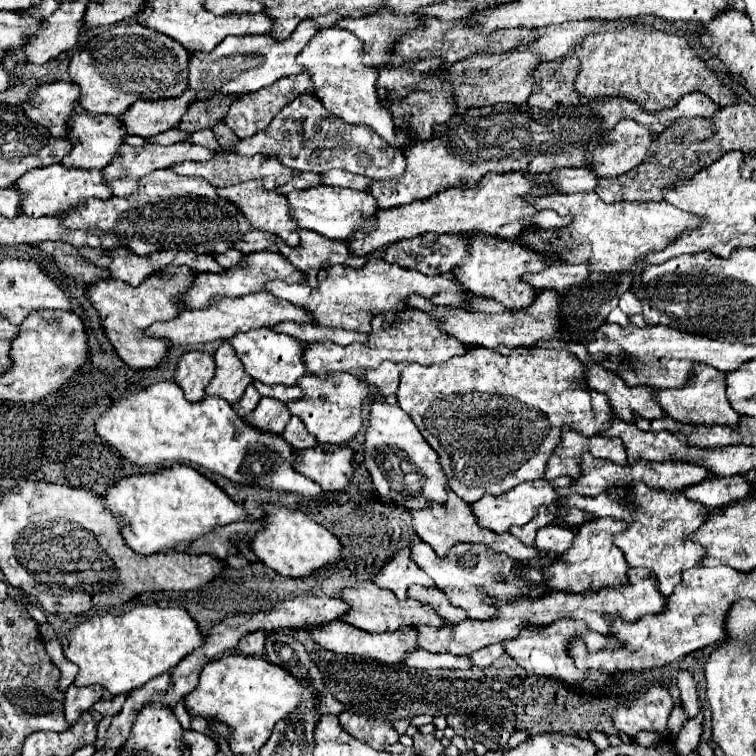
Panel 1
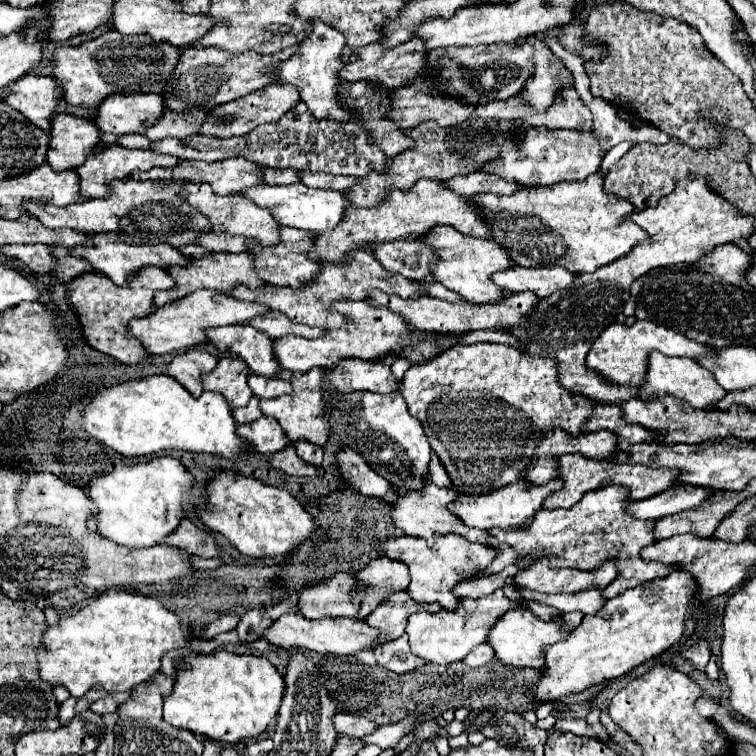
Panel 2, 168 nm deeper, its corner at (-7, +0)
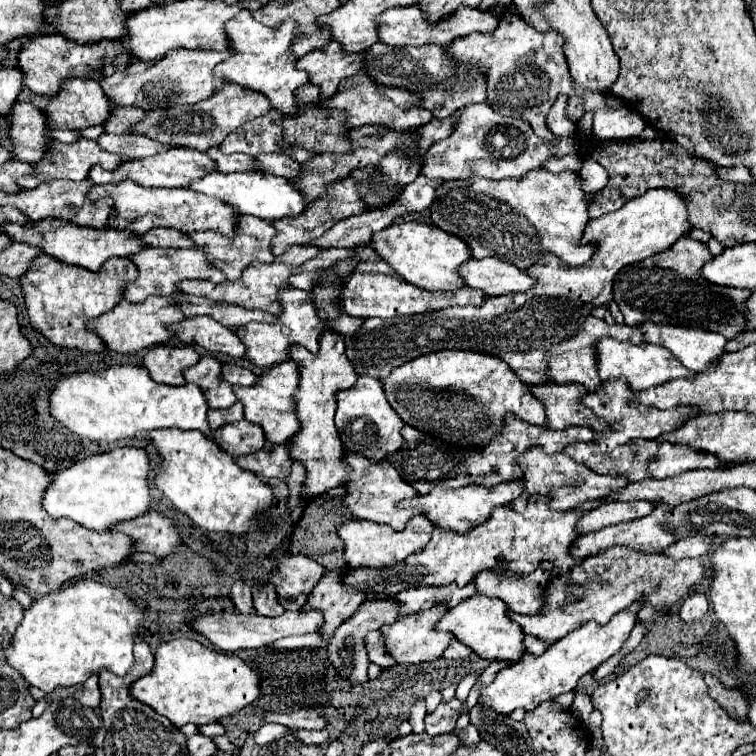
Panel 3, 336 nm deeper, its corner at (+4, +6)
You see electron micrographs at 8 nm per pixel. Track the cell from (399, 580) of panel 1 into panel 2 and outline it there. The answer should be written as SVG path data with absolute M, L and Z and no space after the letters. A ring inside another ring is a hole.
M374 558L370 564L354 574L364 584L364 600L360 600L360 612L356 620L364 620L382 600L408 586L408 566L390 558Z

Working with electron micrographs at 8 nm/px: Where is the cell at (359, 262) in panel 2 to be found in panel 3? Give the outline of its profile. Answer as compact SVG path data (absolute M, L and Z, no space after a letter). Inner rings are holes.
M291 246L285 254L277 256L277 262L273 264L261 264L261 262L253 262L253 266L249 266L239 280L235 282L223 282L223 284L213 284L213 282L205 282L205 280L189 280L189 282L181 282L179 290L185 294L193 294L193 296L203 296L215 302L231 302L231 304L239 304L243 308L253 308L253 310L263 310L269 314L279 316L283 312L283 304L279 300L279 292L289 288L289 276L297 274L297 266L303 266L307 260L317 258L321 254L323 248L317 246Z

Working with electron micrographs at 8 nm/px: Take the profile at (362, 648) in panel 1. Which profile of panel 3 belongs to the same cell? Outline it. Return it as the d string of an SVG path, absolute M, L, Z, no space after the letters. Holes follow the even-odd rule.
M307 610L307 612L283 612L277 618L267 618L259 614L229 614L217 612L211 616L201 616L199 620L191 622L191 628L201 632L209 638L209 642L223 652L235 652L241 648L259 648L267 646L279 638L295 636L295 634L315 634L323 626L323 612L321 610Z

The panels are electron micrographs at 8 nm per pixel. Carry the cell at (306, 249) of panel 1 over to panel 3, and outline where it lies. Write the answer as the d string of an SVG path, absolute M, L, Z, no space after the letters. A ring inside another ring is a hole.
M251 215L241 216L239 234L233 240L225 238L223 234L217 234L213 230L191 234L191 238L197 242L197 246L203 248L205 254L209 254L209 258L213 258L213 262L217 262L217 266L221 266L221 270L225 272L225 276L229 280L237 280L251 262L275 262L275 256L271 252L271 240L275 236L277 236L277 230L273 224L261 222L261 218Z

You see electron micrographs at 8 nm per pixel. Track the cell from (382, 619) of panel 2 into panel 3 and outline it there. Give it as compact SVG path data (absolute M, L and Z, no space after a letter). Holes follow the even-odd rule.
M373 598L373 600L365 600L357 612L347 618L333 634L331 644L327 648L329 652L329 660L335 666L335 670L345 676L351 678L355 682L365 682L367 680L367 666L369 666L369 658L367 658L367 650L365 650L365 636L371 630L381 630L387 624L393 624L399 620L399 610L401 610L401 602L395 598Z

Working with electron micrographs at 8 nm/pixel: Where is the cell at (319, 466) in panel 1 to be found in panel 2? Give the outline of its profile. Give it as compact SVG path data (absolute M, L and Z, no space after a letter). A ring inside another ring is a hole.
M288 444L284 450L276 452L272 458L270 458L270 466L284 472L286 476L314 476L318 470L310 464L306 464L304 460L298 458L296 450L292 444Z

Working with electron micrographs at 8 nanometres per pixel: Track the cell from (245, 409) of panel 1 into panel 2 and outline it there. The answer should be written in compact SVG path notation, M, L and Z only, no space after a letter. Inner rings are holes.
M254 396L254 398L248 402L248 406L232 410L232 416L234 416L236 424L238 424L238 426L240 426L240 424L248 424L248 422L254 422L256 418L260 418L262 412L260 412L260 406L258 406L258 404L260 404L260 402L258 402L258 398Z

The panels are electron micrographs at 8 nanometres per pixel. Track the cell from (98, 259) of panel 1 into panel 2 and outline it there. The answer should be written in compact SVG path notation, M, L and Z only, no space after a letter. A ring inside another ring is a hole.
M50 246L50 248L52 248L52 254L56 256L56 272L50 272L52 278L62 280L62 282L70 282L84 272L92 272L92 266L86 260L74 258L68 252L68 248L64 248L64 246Z

